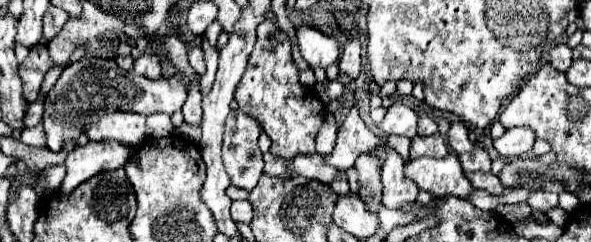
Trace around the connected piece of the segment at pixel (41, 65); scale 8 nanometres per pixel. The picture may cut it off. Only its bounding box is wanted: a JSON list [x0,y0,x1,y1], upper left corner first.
[20,43,54,103]

